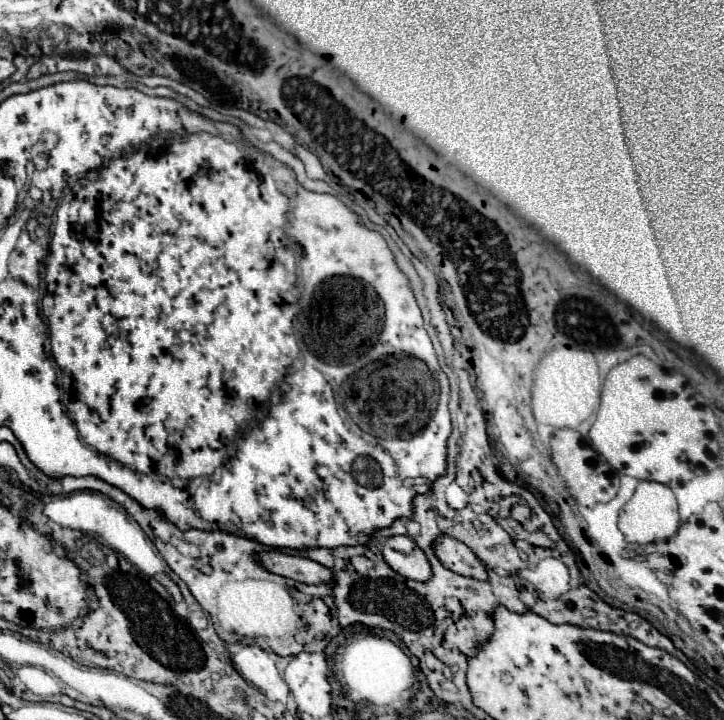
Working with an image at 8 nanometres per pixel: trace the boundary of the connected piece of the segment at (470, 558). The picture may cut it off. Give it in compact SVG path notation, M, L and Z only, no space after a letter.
M443 536L437 542L435 552L437 552L439 560L443 562L443 566L447 566L449 570L453 570L461 576L475 578L475 580L489 580L487 566L481 564L477 554L469 546L465 546L463 542L449 538L449 536Z

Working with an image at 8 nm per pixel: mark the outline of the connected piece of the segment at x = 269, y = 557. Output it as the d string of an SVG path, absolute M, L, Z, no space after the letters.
M265 552L259 554L259 562L273 574L305 582L305 584L331 584L333 572L323 564L317 564L309 558L301 556L287 556L281 552Z

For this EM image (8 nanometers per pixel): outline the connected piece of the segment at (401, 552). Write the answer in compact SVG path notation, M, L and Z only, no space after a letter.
M409 536L387 538L383 542L381 550L383 550L387 564L401 576L405 576L409 580L417 580L417 582L431 580L431 574L433 574L431 564L429 564L425 552L421 552L421 548L417 548L413 538L409 538Z

